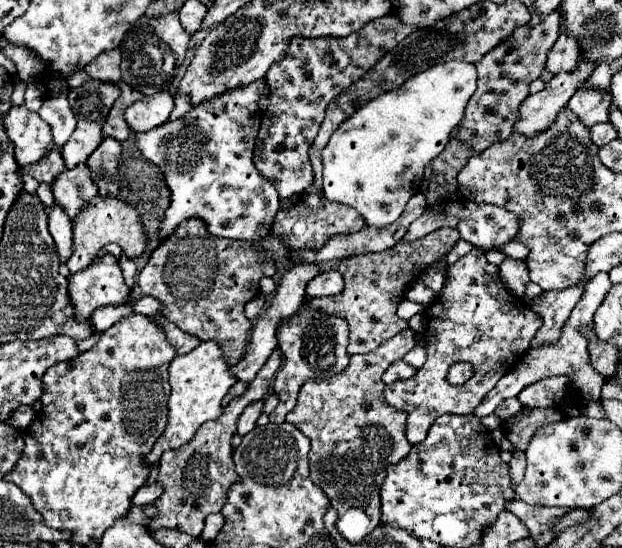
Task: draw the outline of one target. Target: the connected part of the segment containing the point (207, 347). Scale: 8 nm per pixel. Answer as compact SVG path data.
M202 342L196 350L192 350L190 354L184 356L176 356L170 364L170 386L172 386L172 396L168 400L168 426L164 430L164 434L158 438L154 450L148 454L146 462L154 464L158 462L158 458L166 452L166 450L174 450L174 448L182 448L184 444L188 444L196 430L208 422L208 420L216 420L222 414L222 398L226 396L226 392L230 390L230 386L234 386L238 382L238 378L234 374L230 374L230 366L224 360L224 352L216 342Z

